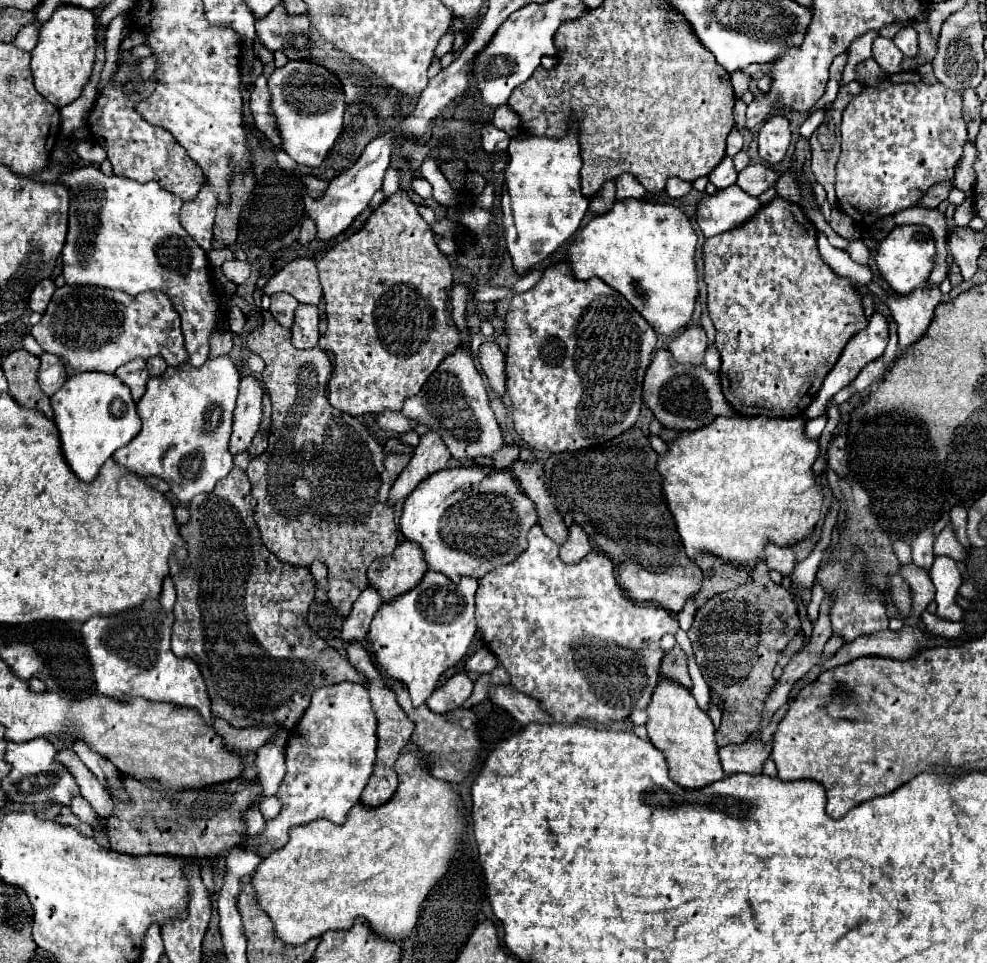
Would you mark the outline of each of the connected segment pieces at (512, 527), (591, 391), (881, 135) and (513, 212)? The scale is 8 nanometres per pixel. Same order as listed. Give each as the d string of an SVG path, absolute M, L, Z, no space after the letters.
M461 467L443 469L421 481L419 487L415 487L415 491L405 499L399 527L405 539L423 547L429 569L445 573L451 581L459 581L461 577L481 579L495 567L515 561L527 549L527 533L535 523L535 505L507 471L493 467Z
M557 263L545 269L541 281L529 289L527 293L517 293L511 299L509 305L509 313L507 313L507 335L509 335L509 349L507 349L507 393L511 397L513 403L513 427L519 433L519 437L533 449L537 451L547 451L547 453L563 453L563 451L579 451L579 449L587 449L593 447L595 443L605 443L621 433L625 433L627 429L631 429L639 417L641 411L641 387L643 387L643 377L645 371L651 363L653 357L653 349L657 345L657 333L655 329L629 305L629 301L617 293L615 289L611 289L607 283L603 283L601 279L593 277L589 281L577 281L571 275L571 269L567 263Z
M903 71L881 79L877 85L865 85L843 111L841 123L841 155L837 161L837 207L849 215L855 225L871 229L879 219L891 217L921 201L935 183L953 179L955 165L967 143L967 127L961 111L961 91L941 83L929 85L917 71Z
M575 119L569 121L569 131L563 139L517 135L511 139L507 151L509 165L505 169L505 189L501 197L503 227L513 269L523 275L561 247L579 229L587 213L589 199L581 193L579 179L579 123Z

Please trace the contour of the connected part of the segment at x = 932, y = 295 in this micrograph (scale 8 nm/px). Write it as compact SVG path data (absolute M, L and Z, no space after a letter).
M872 281L867 284L867 287L891 309L893 319L899 325L899 349L911 347L927 333L933 319L933 311L943 297L939 287L929 289L927 285L923 285L919 291L913 291L901 299L893 299L892 295Z

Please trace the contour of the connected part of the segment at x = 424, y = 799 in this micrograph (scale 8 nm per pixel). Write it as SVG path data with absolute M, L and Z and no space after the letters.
M401 753L397 763L395 763L395 771L399 775L399 787L395 791L395 795L391 797L391 801L387 801L385 805L377 807L377 809L367 809L365 805L357 803L353 807L353 811L349 811L347 815L347 821L343 825L335 825L331 823L329 819L319 819L319 821L313 821L313 823L307 823L303 827L293 827L291 829L291 839L289 843L271 853L271 857L265 857L261 861L261 865L257 867L255 871L255 877L251 881L253 889L257 891L259 895L259 905L265 909L265 913L271 917L273 925L275 925L275 931L277 935L287 943L287 945L303 945L307 943L309 939L313 937L321 937L325 931L331 931L331 929L349 929L357 917L365 917L371 925L371 929L381 935L381 937L387 937L387 939L393 939L393 941L401 941L405 939L411 929L415 927L415 921L417 921L417 909L421 909L421 903L425 901L425 897L429 895L429 891L437 885L437 881L447 873L449 869L449 863L455 859L457 855L457 849L459 845L463 843L463 829L465 829L465 817L463 813L457 809L457 803L459 803L459 795L451 791L451 785L445 783L445 781L437 781L425 767L425 759L419 755L419 753Z

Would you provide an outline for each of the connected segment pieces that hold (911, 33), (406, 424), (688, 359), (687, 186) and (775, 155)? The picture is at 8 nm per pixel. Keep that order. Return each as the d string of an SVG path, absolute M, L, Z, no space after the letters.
M913 27L899 29L899 33L893 37L893 41L901 49L903 55L907 55L907 57L917 55L917 31Z
M385 411L383 415L377 417L379 425L383 429L389 429L389 431L397 431L397 433L407 433L407 431L413 431L419 423L415 419L409 419L407 415L403 413L393 413L393 411Z
M687 327L669 343L669 351L679 363L703 363L707 335L703 327Z
M669 177L667 179L667 187L665 187L665 191L667 191L667 195L669 197L683 197L683 195L687 195L689 191L691 191L691 183L687 183L687 181L683 181L683 179L677 179L677 177Z
M773 115L759 131L759 157L767 163L779 163L791 143L789 121L781 115Z

